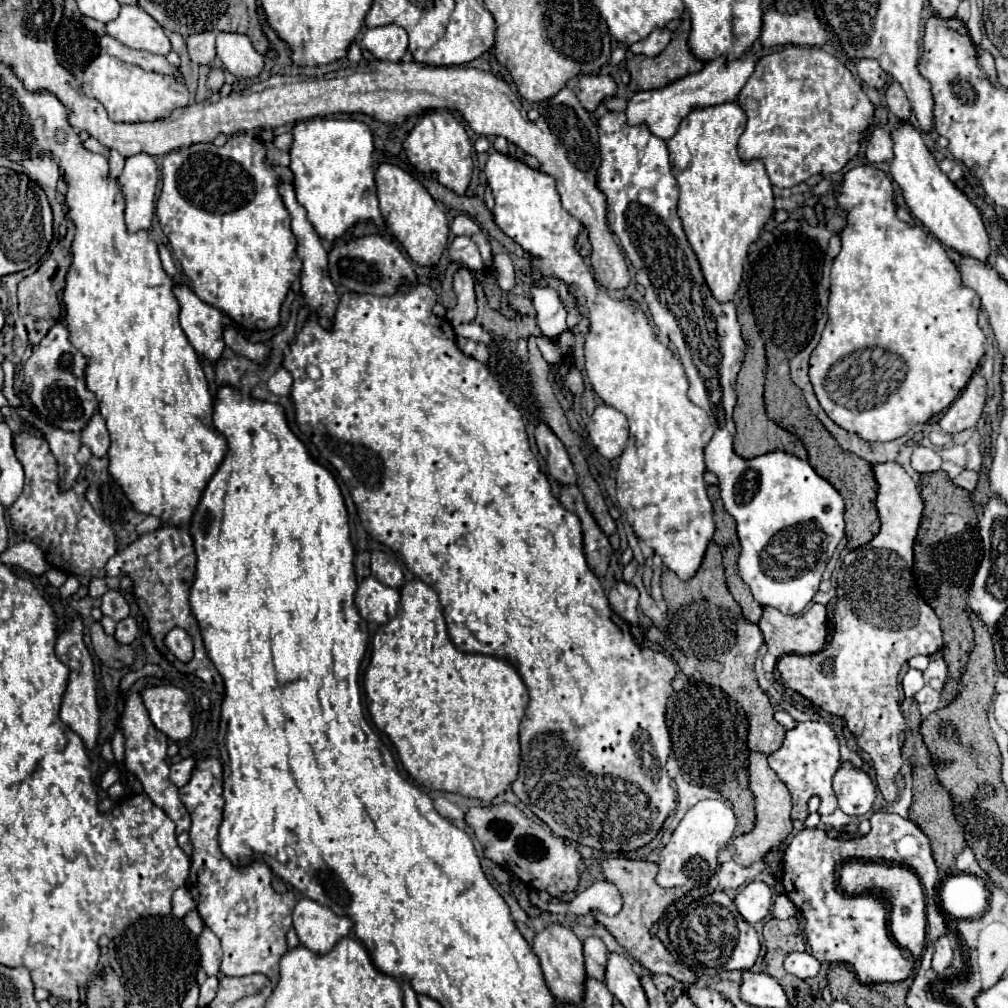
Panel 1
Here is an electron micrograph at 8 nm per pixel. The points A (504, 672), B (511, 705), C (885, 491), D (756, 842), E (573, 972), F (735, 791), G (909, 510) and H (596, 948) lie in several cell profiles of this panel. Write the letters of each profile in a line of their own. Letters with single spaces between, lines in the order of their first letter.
A B
C G
D
E
F
H

